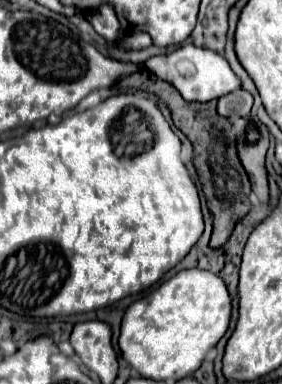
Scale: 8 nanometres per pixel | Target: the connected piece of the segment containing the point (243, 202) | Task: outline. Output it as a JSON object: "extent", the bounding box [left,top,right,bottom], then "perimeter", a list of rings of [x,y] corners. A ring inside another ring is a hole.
{"extent":[123,70,251,248],"perimeter":[[[149,70],[137,72],[131,78],[123,82],[123,86],[139,88],[145,92],[157,94],[171,110],[171,116],[175,120],[175,126],[193,142],[195,146],[195,166],[199,172],[199,180],[203,184],[203,192],[207,196],[209,208],[213,212],[213,236],[211,244],[213,248],[223,246],[229,240],[229,234],[233,232],[235,224],[249,212],[251,202],[249,202],[249,192],[251,192],[251,182],[249,176],[237,156],[237,136],[233,132],[233,124],[217,114],[217,100],[209,100],[207,104],[201,102],[185,102],[181,94],[165,80],[159,80],[155,74]],[[225,132],[227,132],[227,142],[225,142]]]}

